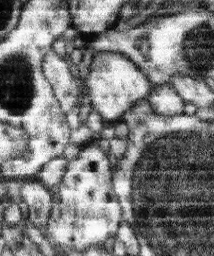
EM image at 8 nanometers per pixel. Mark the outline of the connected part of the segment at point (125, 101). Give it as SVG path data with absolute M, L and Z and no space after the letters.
M121 51L95 53L87 83L92 110L103 113L111 124L122 121L124 114L132 110L138 101L150 97L156 90L153 80L142 66Z

